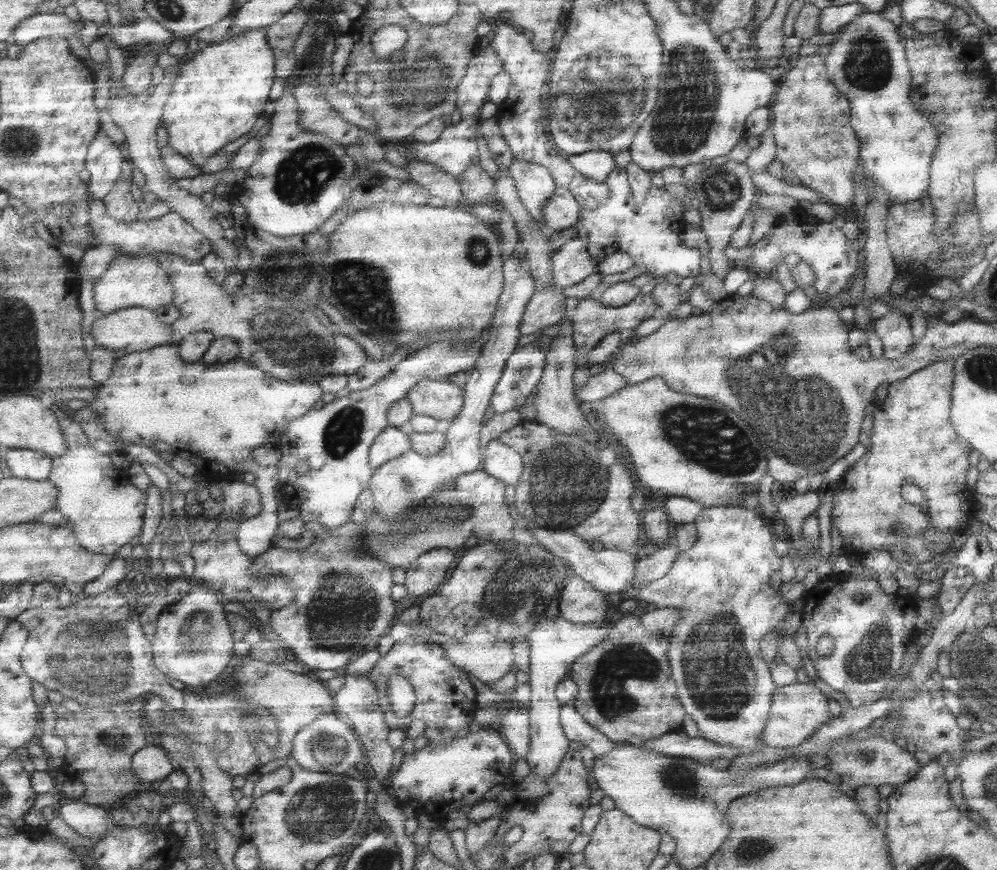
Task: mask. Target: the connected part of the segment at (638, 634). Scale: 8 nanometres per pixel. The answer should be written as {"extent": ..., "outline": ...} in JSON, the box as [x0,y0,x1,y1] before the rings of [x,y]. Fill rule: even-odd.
{"extent":[568,614,687,746],"outline":[[[626,614],[610,627],[600,644],[580,656],[569,669],[568,677],[576,686],[578,693],[572,706],[581,716],[604,734],[608,740],[619,744],[640,746],[648,740],[682,731],[683,721],[687,714],[678,701],[676,682],[671,678],[667,653],[669,639],[662,634],[650,633],[636,616]]]}

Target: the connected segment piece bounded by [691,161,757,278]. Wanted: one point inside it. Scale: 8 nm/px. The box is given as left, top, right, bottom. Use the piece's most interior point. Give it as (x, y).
(725, 192)

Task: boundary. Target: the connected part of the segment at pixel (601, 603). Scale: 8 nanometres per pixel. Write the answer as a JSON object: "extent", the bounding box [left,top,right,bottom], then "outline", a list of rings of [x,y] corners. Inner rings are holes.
{"extent":[559,568,608,624],"outline":[[[567,568],[565,583],[561,584],[559,616],[574,624],[603,623],[608,598],[589,582]]]}

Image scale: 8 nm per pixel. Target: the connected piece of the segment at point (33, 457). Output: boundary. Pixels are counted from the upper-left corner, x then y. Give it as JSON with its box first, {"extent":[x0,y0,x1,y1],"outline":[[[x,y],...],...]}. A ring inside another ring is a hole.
{"extent":[6,449,53,481],"outline":[[[9,449],[6,463],[16,478],[45,481],[53,474],[53,456],[34,449]]]}

